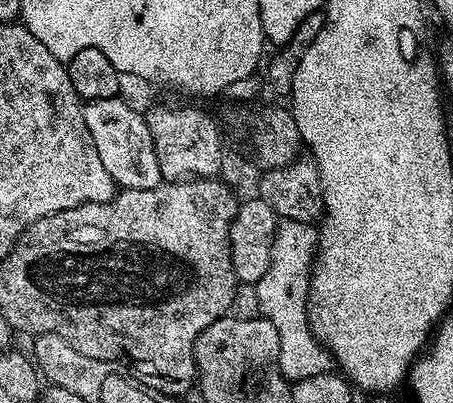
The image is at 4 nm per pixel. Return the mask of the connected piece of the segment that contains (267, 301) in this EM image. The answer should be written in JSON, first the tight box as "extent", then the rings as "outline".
{"extent":[252,220,332,381],"outline":[[[281,220],[272,245],[272,265],[268,265],[268,273],[264,273],[264,277],[252,287],[262,310],[259,311],[261,318],[272,321],[276,333],[280,333],[280,357],[276,367],[288,381],[325,375],[332,367],[330,352],[314,338],[310,329],[310,285],[319,246],[320,231],[314,223]]]}

